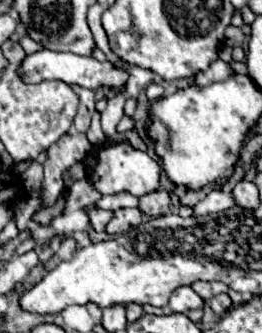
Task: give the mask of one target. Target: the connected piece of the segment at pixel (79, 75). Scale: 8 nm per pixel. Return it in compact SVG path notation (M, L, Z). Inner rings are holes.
M49 49L27 55L23 65L19 67L19 73L21 73L25 83L41 83L43 79L45 81L47 79L57 79L57 81L65 81L69 85L79 85L79 87L93 89L93 91L97 91L99 87L119 91L119 89L123 89L127 85L127 79L129 79L127 69L113 67L113 63L109 63L109 61L97 61L93 57L73 55L73 53L65 53L65 51L49 51Z

